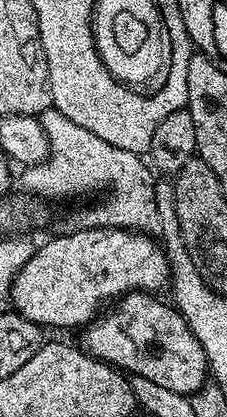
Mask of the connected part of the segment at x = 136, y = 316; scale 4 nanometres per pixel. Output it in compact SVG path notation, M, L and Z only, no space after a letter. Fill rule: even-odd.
M141 291L118 298L113 308L106 311L111 313L103 312L85 326L84 348L91 357L127 375L152 379L152 383L160 383L168 391L193 395L208 381L204 347L200 347L196 335L192 335L188 323L173 304L166 302L165 305L158 299Z

